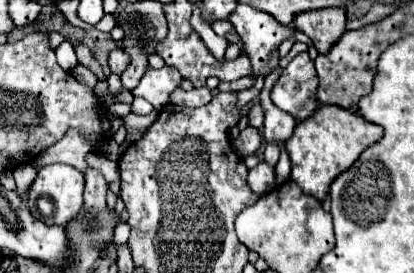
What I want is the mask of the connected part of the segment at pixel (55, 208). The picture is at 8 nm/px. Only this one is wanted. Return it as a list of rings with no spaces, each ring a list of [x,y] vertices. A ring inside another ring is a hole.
[[[63,163],[41,167],[37,173],[37,179],[29,187],[27,205],[35,219],[41,219],[43,223],[49,223],[49,225],[65,225],[69,219],[73,219],[73,215],[79,213],[83,205],[83,173]]]

